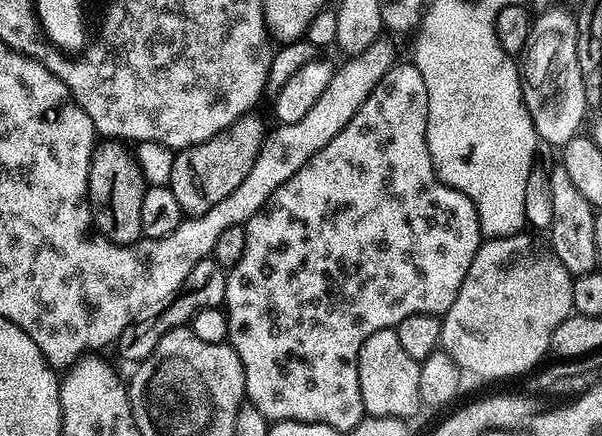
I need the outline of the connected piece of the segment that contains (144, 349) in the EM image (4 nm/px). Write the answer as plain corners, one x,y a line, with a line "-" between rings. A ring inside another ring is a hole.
208,258
197,262
197,266
193,266
193,270
189,274
186,282
188,289
195,288
192,292
188,290
180,291
179,295
172,300
168,308
163,308
156,316
140,318
134,324
130,324
117,341
117,349
119,348
119,356
123,360
132,360
138,362
144,360
151,351
157,346
157,342
165,333
174,328
182,328
188,323
194,312
199,312
202,308
215,308
223,304
225,298
225,290
227,289
228,269
222,268
214,258

